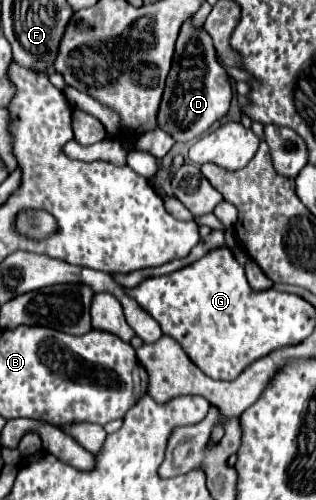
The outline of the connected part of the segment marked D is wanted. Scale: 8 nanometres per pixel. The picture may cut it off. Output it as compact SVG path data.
M192 17L180 27L176 39L176 51L170 75L166 79L166 91L160 103L158 125L162 131L170 133L176 141L190 141L210 129L212 123L222 119L230 107L232 87L228 81L228 73L216 59L216 49L210 33L204 27L196 27Z

